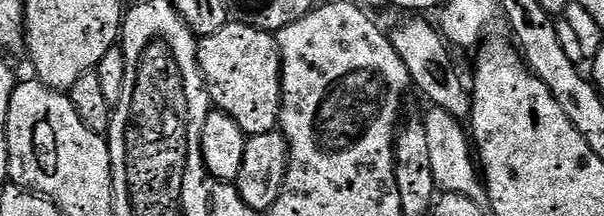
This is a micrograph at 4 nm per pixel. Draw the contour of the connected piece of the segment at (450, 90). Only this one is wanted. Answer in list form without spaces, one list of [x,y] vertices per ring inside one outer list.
[[[408,17],[404,27],[396,27],[390,31],[390,38],[398,57],[402,57],[402,65],[412,78],[412,87],[420,90],[429,99],[432,107],[441,107],[452,114],[456,120],[464,121],[472,114],[472,96],[469,88],[460,79],[456,79],[456,71],[452,68],[452,55],[449,44],[435,26],[427,23],[424,17]]]

